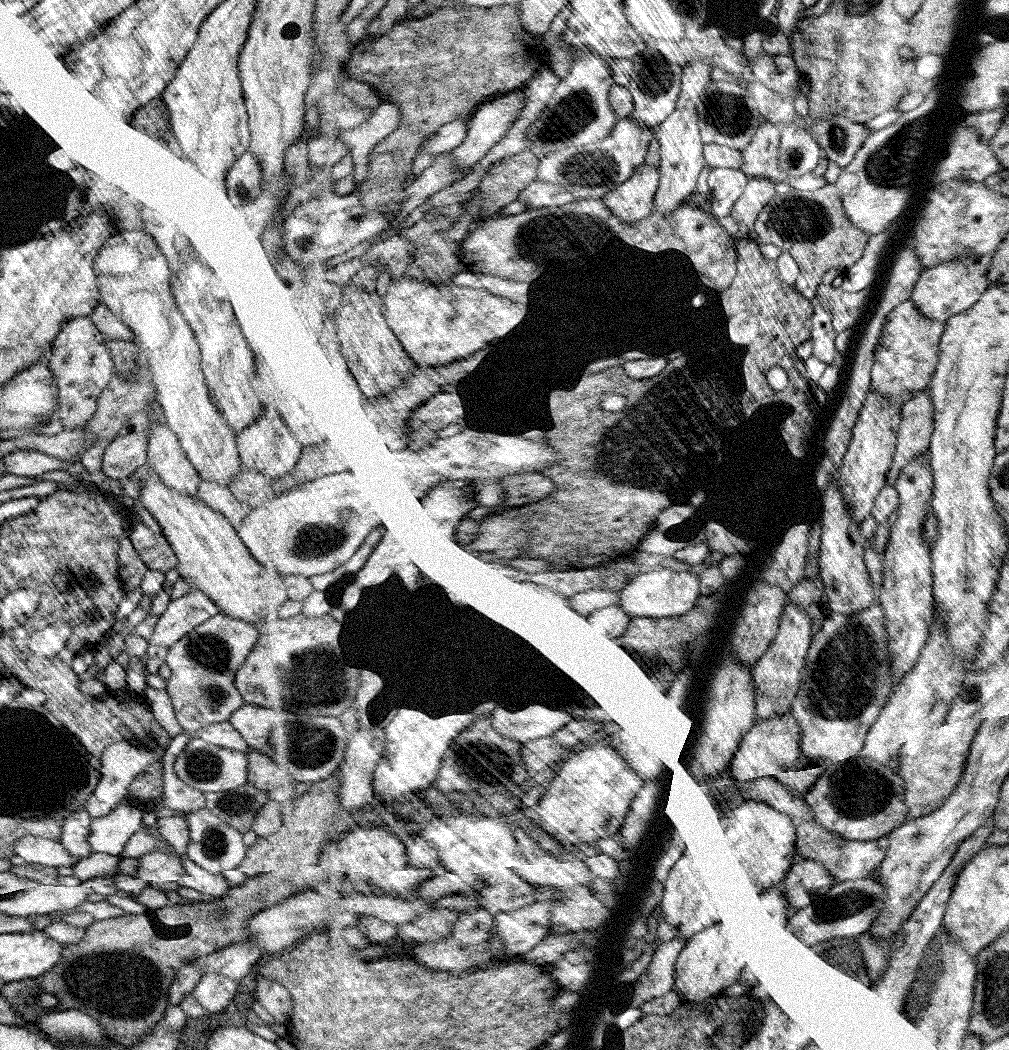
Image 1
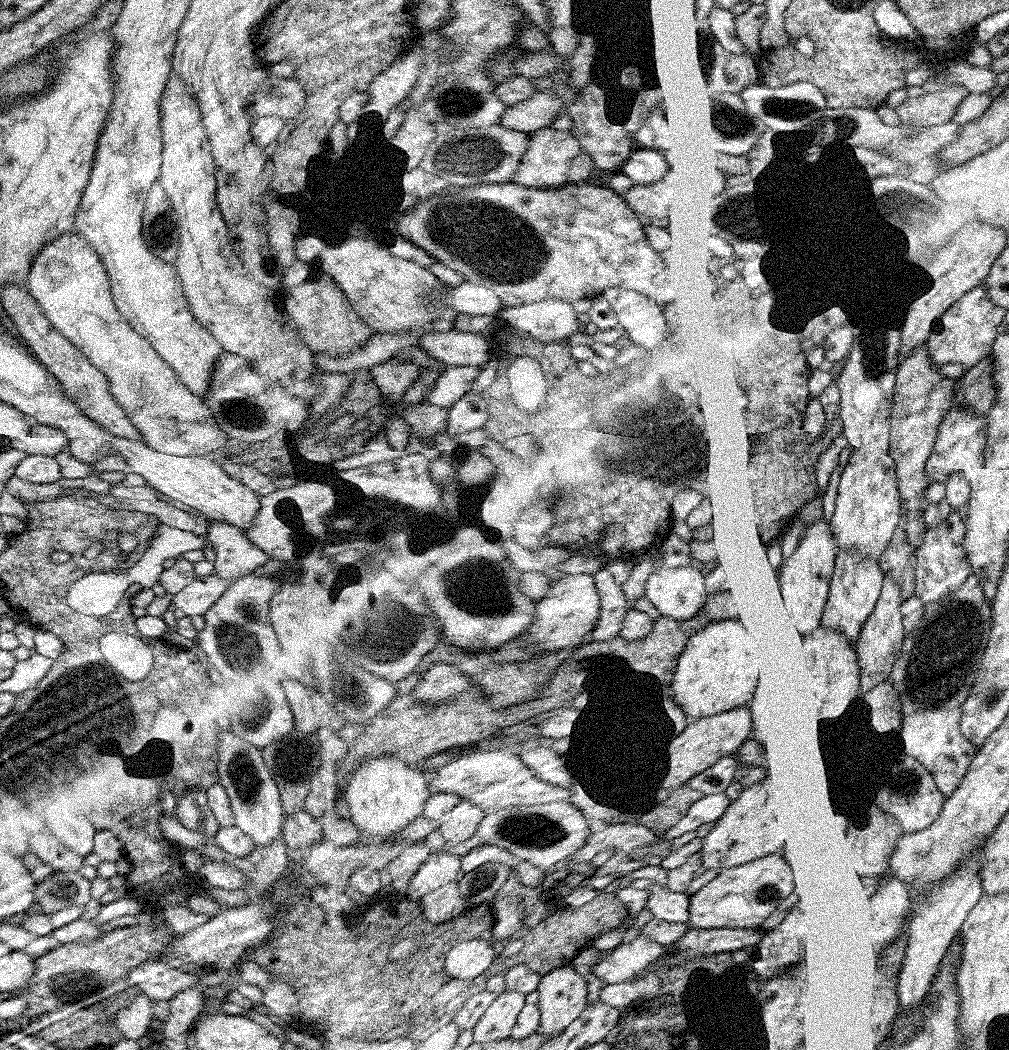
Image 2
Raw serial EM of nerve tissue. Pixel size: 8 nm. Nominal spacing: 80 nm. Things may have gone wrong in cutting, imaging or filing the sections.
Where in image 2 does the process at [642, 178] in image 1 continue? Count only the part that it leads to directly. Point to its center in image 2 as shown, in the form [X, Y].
[560, 160]

